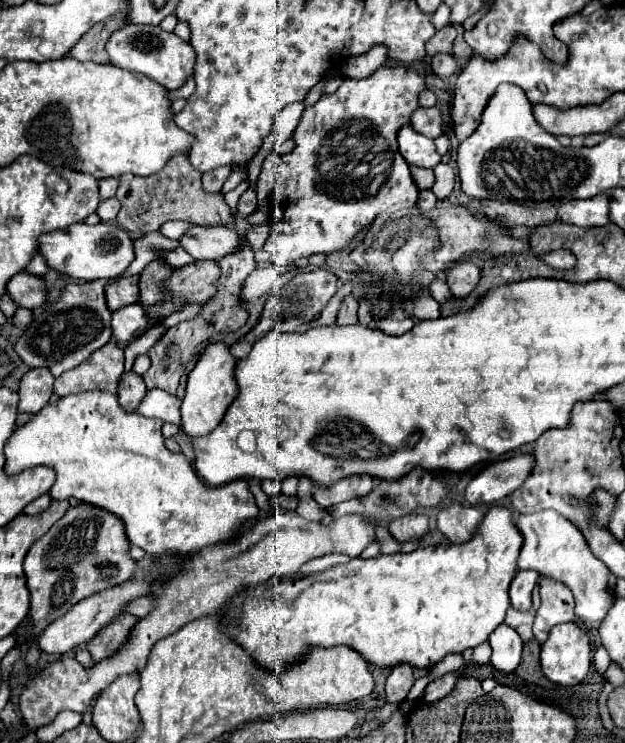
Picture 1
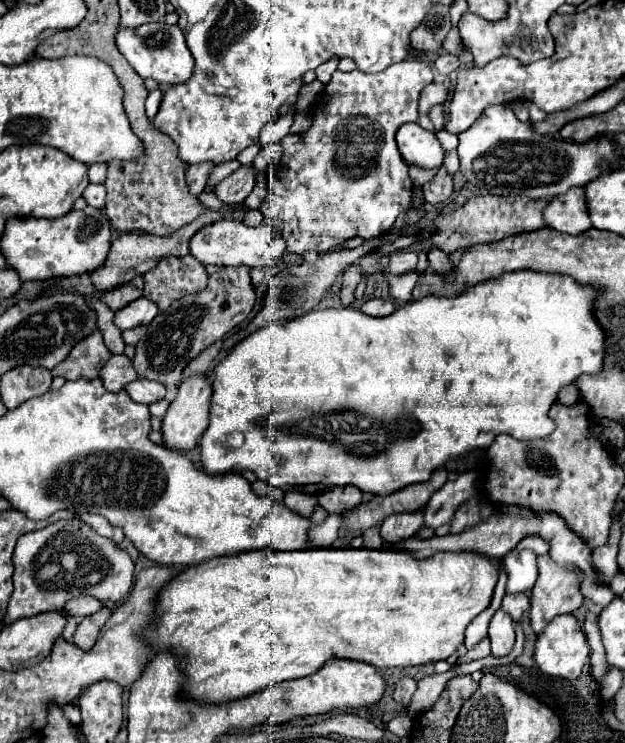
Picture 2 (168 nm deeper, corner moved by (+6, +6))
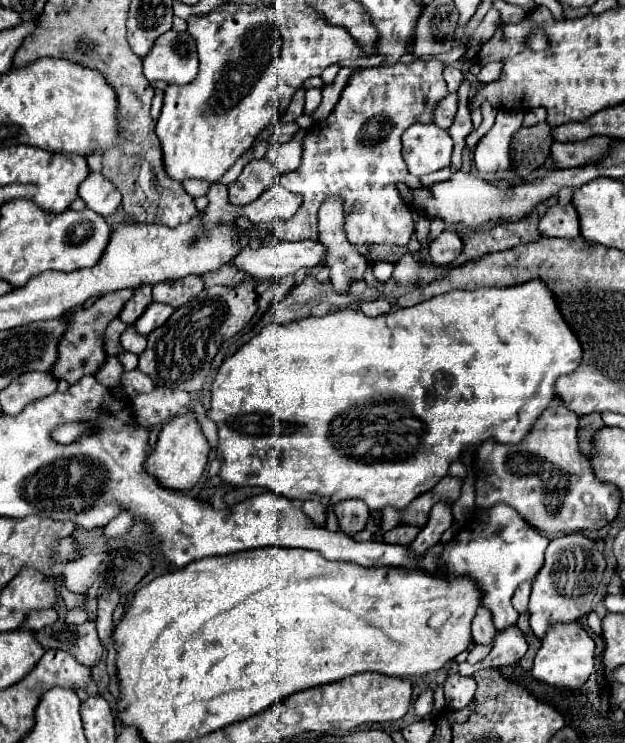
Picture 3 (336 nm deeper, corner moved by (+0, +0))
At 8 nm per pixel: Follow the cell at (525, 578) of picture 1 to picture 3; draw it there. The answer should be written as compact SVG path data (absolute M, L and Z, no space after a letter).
M499 503L487 511L479 511L473 521L455 537L457 547L445 555L449 575L471 575L479 587L483 589L485 601L483 607L489 607L493 613L493 623L501 631L509 625L515 625L519 613L511 605L511 597L515 589L525 583L533 581L539 569L543 567L543 553L547 549L547 537L533 529L513 507Z

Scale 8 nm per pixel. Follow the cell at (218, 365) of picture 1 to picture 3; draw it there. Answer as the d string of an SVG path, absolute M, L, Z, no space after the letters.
M187 409L163 425L157 445L147 459L147 471L151 475L155 475L159 479L159 483L163 483L163 485L167 485L171 489L187 491L199 481L201 473L205 471L207 455L209 455L209 445L201 431L201 425L195 417L195 411Z

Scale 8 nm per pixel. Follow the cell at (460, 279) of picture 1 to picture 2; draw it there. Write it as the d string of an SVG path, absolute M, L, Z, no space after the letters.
M431 247L427 251L427 259L429 259L429 265L435 273L439 273L439 275L451 275L453 273L453 265L449 261L449 255L443 249Z

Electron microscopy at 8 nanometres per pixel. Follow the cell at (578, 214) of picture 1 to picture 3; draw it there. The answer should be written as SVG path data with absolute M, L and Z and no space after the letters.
M573 203L553 205L539 221L541 235L545 237L565 237L575 239L581 235L581 221Z

